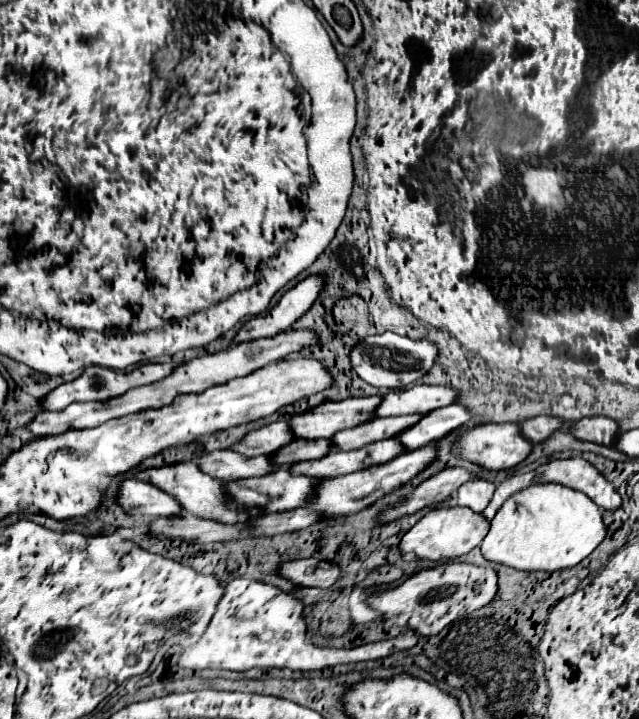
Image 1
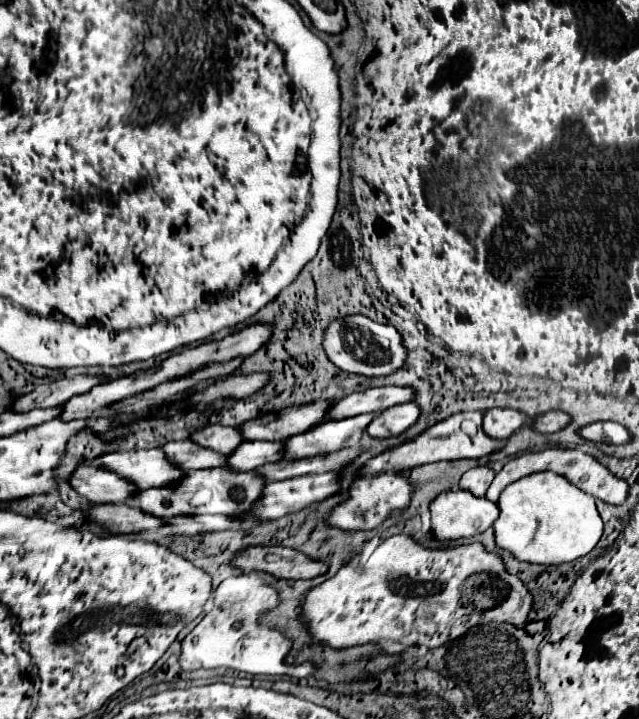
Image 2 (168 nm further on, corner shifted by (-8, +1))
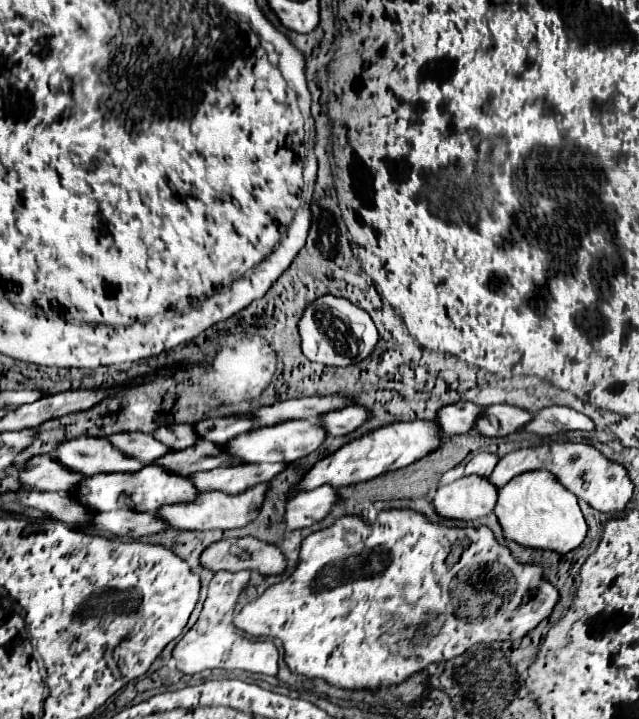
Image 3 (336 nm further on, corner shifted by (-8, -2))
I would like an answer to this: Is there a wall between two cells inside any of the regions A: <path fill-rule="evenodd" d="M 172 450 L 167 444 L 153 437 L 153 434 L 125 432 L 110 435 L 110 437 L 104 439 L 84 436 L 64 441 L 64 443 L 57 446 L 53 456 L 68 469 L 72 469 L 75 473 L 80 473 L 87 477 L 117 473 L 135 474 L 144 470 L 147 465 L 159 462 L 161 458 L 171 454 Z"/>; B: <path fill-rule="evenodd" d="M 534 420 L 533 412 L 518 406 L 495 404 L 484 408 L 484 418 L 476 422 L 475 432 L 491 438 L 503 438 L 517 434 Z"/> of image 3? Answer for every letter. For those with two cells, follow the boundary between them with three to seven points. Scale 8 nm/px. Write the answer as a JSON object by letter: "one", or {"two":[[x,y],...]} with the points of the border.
{"A":{"two":[[106,438],[126,454],[147,464]]},"B":"one"}

